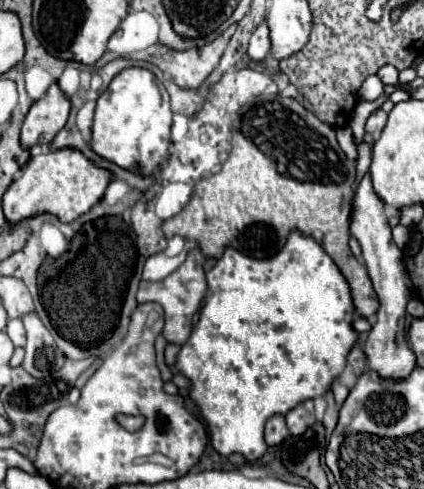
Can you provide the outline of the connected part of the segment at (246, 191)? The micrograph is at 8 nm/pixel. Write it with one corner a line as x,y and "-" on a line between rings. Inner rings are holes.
272,94
244,104
232,134
232,150
220,172
196,182
190,202
162,224
166,238
180,234
186,240
194,240
210,258
220,258
226,246
252,258
268,258
298,228
312,236
346,276
356,312
372,318
378,308
378,296
366,266
348,246
356,166
338,146
334,128
320,122
294,98
-
330,234
332,242
324,242

